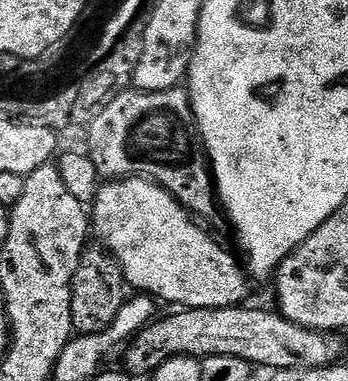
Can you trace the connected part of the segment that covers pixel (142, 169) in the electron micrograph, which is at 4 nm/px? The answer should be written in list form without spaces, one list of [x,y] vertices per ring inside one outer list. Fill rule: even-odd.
[[[180,86],[156,92],[130,91],[120,91],[118,94],[112,95],[103,105],[103,109],[91,119],[90,125],[86,129],[88,132],[85,148],[93,166],[97,166],[100,177],[141,176],[154,180],[156,184],[166,188],[188,212],[196,217],[213,215],[215,208],[217,212],[215,182],[211,175],[207,149],[203,147],[203,137],[199,135],[191,97],[186,87]]]

